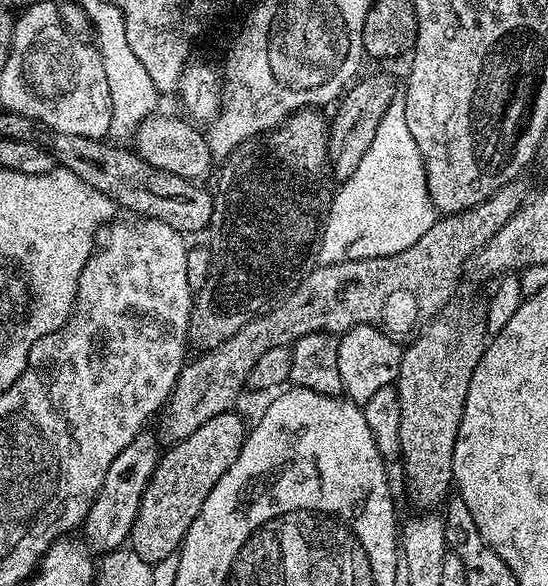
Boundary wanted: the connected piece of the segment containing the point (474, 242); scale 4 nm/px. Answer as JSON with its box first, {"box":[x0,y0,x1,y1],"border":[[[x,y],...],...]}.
{"box":[157,179,528,447],"border":[[[516,179],[505,183],[505,187],[501,187],[489,199],[477,203],[477,207],[440,216],[433,223],[433,227],[429,227],[429,231],[425,231],[425,235],[421,235],[421,239],[413,243],[413,247],[405,247],[405,251],[397,251],[397,255],[319,265],[315,270],[312,268],[269,312],[251,320],[227,342],[207,352],[200,352],[196,361],[188,360],[184,364],[171,396],[167,398],[167,403],[161,410],[163,422],[160,423],[159,429],[157,428],[160,442],[167,447],[176,445],[193,435],[197,427],[209,423],[209,419],[228,412],[234,406],[231,404],[242,395],[243,389],[248,388],[249,371],[253,371],[257,359],[261,359],[261,355],[265,355],[265,351],[270,351],[272,347],[291,347],[302,336],[315,332],[342,335],[358,325],[372,325],[396,339],[406,338],[422,329],[456,296],[455,284],[458,283],[459,276],[464,276],[469,258],[481,251],[481,247],[485,247],[485,243],[489,243],[489,239],[493,239],[493,235],[497,235],[497,231],[501,231],[505,223],[509,223],[512,215],[523,208],[528,197],[526,183],[523,179]]]}

